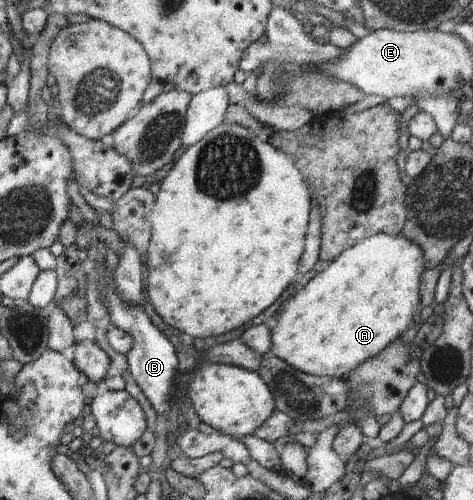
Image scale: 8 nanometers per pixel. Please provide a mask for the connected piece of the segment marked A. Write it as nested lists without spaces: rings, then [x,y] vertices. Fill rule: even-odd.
[[[376,234],[368,239],[363,239],[360,243],[347,247],[335,260],[328,262],[328,267],[316,273],[298,293],[292,296],[288,303],[284,305],[284,309],[282,309],[279,315],[280,319],[276,319],[276,317],[273,318],[274,325],[269,325],[269,332],[271,335],[271,345],[274,347],[276,357],[279,357],[294,369],[304,372],[305,374],[340,378],[344,377],[344,375],[350,373],[352,370],[355,370],[363,361],[379,354],[388,344],[391,344],[392,341],[400,337],[400,333],[404,331],[408,322],[413,320],[414,311],[416,311],[416,307],[418,307],[418,303],[421,301],[419,286],[420,274],[422,270],[426,270],[423,259],[423,254],[418,245],[414,242],[410,242],[408,238],[402,235],[391,236],[388,234]]]

